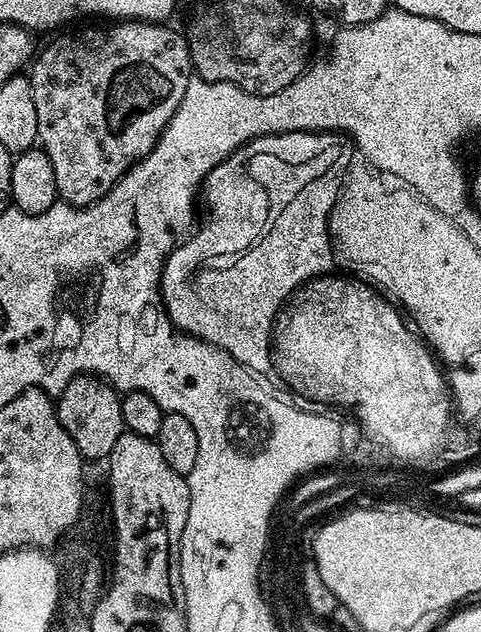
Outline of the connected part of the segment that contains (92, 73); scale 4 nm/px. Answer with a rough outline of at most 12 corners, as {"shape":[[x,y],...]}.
{"shape":[[169,24],[56,38],[28,69],[59,198],[108,195],[192,79]]}

